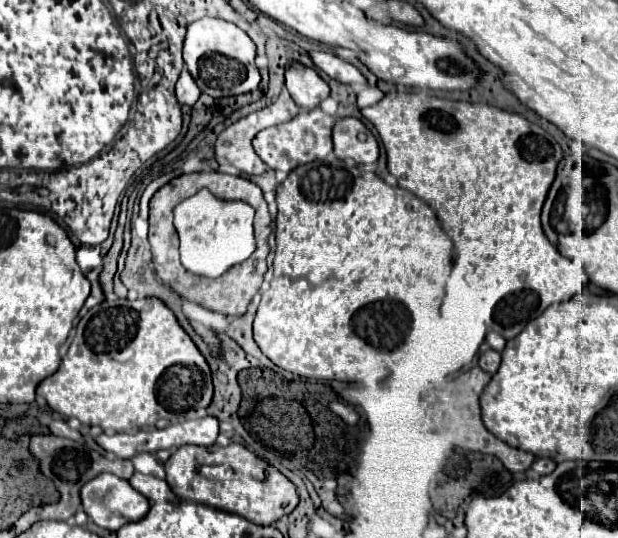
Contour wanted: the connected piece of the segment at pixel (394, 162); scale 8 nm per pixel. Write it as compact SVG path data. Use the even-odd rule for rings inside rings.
M425 92L385 94L381 102L363 108L361 114L381 136L389 172L403 190L409 190L435 210L441 228L455 246L455 254L465 260L487 330L511 340L553 302L567 302L581 292L587 280L585 270L563 258L541 230L541 206L553 184L557 164L563 158L561 146L551 134L519 114L509 114L487 104L451 102Z

